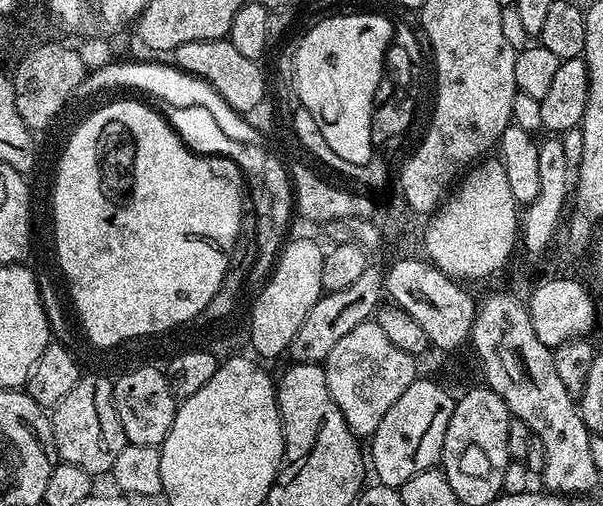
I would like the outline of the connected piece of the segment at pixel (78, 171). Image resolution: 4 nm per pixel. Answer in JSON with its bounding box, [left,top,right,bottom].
[54,102,244,342]

